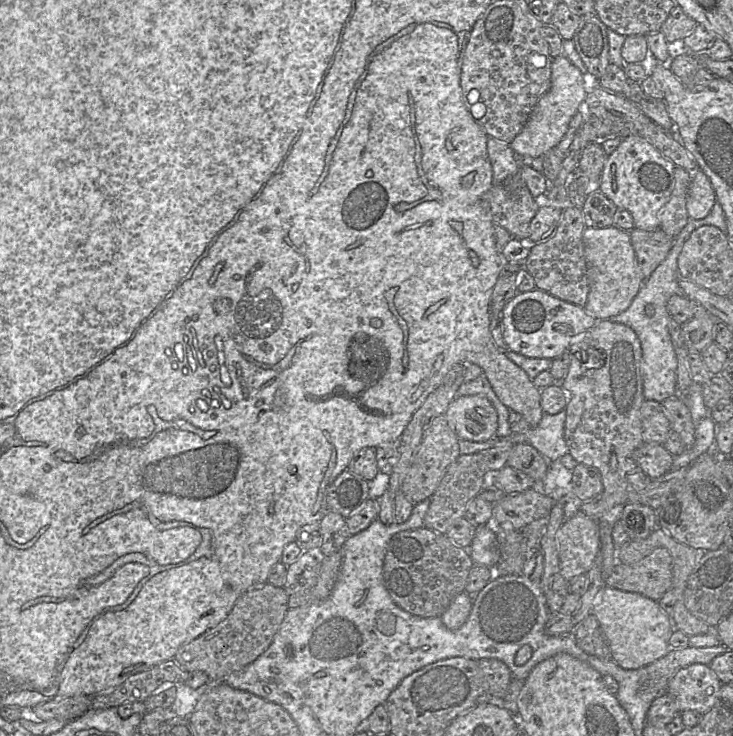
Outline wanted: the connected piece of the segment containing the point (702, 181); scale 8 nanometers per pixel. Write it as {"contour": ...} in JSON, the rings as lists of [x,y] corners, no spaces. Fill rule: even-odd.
{"contour":[[[699,168],[690,173],[691,182],[688,189],[686,208],[691,219],[705,218],[716,202],[715,191],[709,178]]]}

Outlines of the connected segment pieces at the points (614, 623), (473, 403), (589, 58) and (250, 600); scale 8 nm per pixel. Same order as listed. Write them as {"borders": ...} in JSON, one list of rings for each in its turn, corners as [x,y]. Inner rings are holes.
{"borders":[[[[603,586],[598,592],[591,614],[596,617],[607,640],[611,660],[623,669],[645,667],[665,656],[670,649],[669,637],[674,625],[670,616],[652,599]]],[[[482,395],[456,396],[445,416],[459,439],[485,442],[495,437],[498,427],[497,411]]],[[[595,12],[587,13],[580,16],[572,37],[577,53],[594,79],[601,78],[610,63],[607,30]]],[[[269,583],[249,590],[239,597],[224,620],[182,645],[173,659],[187,672],[203,671],[212,682],[221,682],[226,676],[241,671],[268,649],[289,610],[288,599],[283,587]]]]}

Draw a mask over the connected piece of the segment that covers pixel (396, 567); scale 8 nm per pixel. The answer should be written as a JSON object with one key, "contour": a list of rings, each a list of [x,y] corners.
{"contour":[[[425,527],[396,533],[387,544],[383,582],[392,600],[404,611],[423,618],[440,617],[457,595],[465,591],[473,561],[468,549],[457,546],[445,534]]]}

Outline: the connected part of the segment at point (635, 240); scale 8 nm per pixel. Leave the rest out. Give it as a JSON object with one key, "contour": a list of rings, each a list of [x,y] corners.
{"contour":[[[633,228],[629,231],[637,265],[643,281],[665,260],[673,246],[672,237],[661,229],[645,231]]]}

